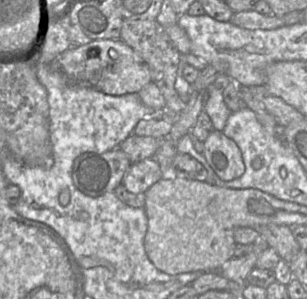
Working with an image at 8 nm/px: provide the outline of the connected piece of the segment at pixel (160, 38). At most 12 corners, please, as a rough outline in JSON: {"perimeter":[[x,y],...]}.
{"perimeter":[[124,19],[120,39],[148,65],[166,109],[186,100],[175,89],[180,53],[156,19]]}

